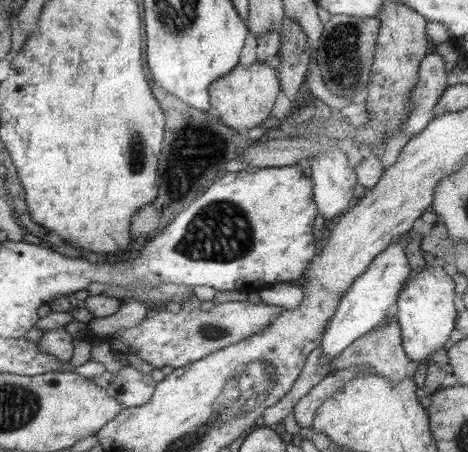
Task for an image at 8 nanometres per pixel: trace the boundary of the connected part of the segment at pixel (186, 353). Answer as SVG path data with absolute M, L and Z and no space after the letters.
M248 300L220 303L214 305L210 310L202 310L196 306L189 309L183 307L178 313L159 308L148 311L147 317L142 320L142 323L132 325L128 329L120 329L114 335L98 337L87 328L84 335L77 338L88 340L93 345L98 342L109 342L111 338L112 340L122 340L126 346L130 346L132 354L144 362L152 364L155 369L161 369L166 365L176 369L186 366L186 364L192 364L211 352L236 344L254 333L263 331L268 323L282 311L284 308L280 306L268 306L262 302L253 304Z

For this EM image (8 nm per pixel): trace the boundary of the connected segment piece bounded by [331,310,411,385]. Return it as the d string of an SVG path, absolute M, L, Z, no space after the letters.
M394 310L388 313L384 322L388 323L382 323L382 325L374 327L364 336L358 337L352 344L340 352L338 356L334 357L334 360L331 360L332 369L346 370L350 366L368 364L378 375L384 377L384 379L388 379L394 385L400 383L402 379L409 377L408 364L410 364L411 360L402 346L401 328L395 317Z

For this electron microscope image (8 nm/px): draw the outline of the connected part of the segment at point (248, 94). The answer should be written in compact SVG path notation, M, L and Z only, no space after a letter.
M270 62L254 63L248 67L236 65L228 75L220 77L208 87L209 101L213 115L232 129L251 129L261 126L271 117L272 105L280 92L280 80L276 69Z

